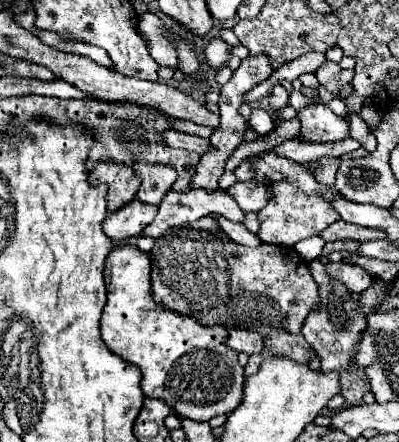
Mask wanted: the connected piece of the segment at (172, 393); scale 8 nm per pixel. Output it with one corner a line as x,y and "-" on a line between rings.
133,245
115,247
105,263
105,285
107,301
101,315
101,337
115,355
127,359
141,369
141,387
147,397
165,401
179,415
193,421
209,421
217,415
229,415
233,409
239,407
239,403
243,401
245,377
241,379
241,365
237,363
237,353
227,347
229,335
225,327
203,327
193,317
169,311
163,305
155,303
151,291
151,261
147,253

